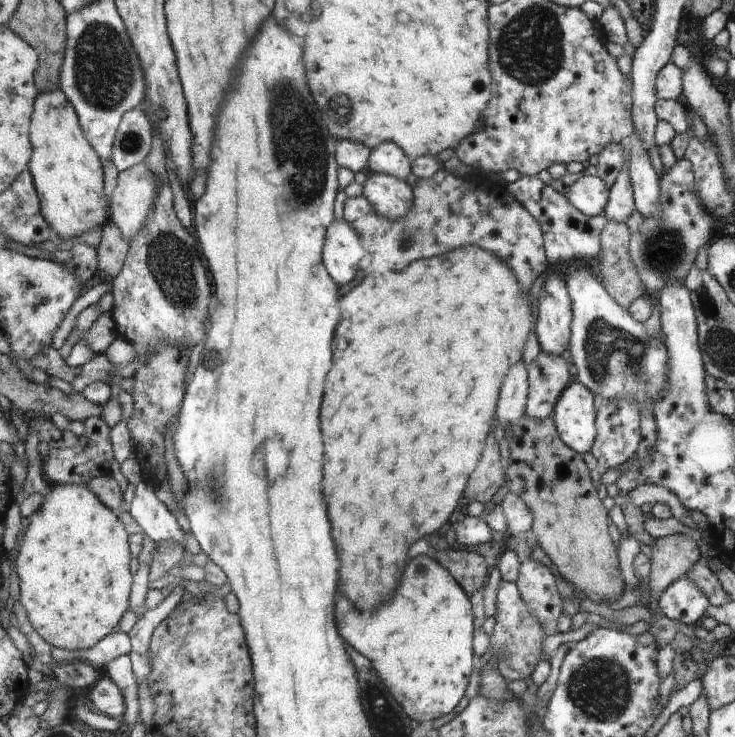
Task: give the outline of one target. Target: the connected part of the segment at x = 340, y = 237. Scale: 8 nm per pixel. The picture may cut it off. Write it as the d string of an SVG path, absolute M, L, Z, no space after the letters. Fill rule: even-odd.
M344 219L335 220L329 227L324 246L324 263L330 276L333 276L338 284L348 284L356 276L361 259L364 256L365 245L361 243L361 237L358 236L357 229L353 227L353 224L346 222Z

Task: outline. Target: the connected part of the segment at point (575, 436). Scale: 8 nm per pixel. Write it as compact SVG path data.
M573 379L558 399L552 419L556 422L561 439L574 452L592 450L597 427L594 426L594 416L596 408L592 390Z

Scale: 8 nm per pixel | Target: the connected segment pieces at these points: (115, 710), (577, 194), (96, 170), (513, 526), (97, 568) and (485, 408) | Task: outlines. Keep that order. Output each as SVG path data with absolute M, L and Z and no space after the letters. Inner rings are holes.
M108 677L98 678L90 690L90 700L94 708L110 718L118 718L127 710L125 696L117 683Z
M584 175L565 191L567 200L586 216L600 215L609 204L609 188L598 175Z
M62 90L54 92L39 92L32 116L30 136L33 144L33 160L29 171L33 175L38 196L41 199L41 211L49 221L53 234L60 240L73 240L75 237L96 230L94 226L102 226L108 218L106 212L106 194L102 192L102 160L97 150L93 148L80 126L76 111L69 103Z
M508 492L500 504L506 518L507 537L515 537L533 528L533 512L520 496Z
M53 484L38 512L25 523L16 560L21 581L21 604L31 626L50 646L64 650L88 649L110 634L128 610L130 586L133 586L132 572L128 568L128 534L108 507L86 485Z
M470 245L456 248L438 258L430 258L426 264L424 260L418 260L410 264L406 272L392 274L390 280L382 278L380 274L368 274L342 298L342 324L338 324L338 338L344 338L348 346L344 348L342 356L338 354L342 360L338 360L334 372L330 372L330 390L326 392L326 404L322 404L322 432L326 432L326 496L330 496L330 520L334 520L338 556L342 556L342 594L348 600L354 600L354 604L362 608L376 608L378 604L390 600L402 578L398 572L406 560L408 548L416 540L442 528L460 502L466 480L477 470L486 448L486 434L490 434L494 414L497 413L496 402L500 402L500 384L514 364L523 360L526 340L532 330L532 308L526 296L530 296L530 293L526 294L517 280L517 274L505 261L494 252Z

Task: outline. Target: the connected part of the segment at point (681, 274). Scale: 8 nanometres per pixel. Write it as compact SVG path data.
M686 157L676 160L670 170L662 170L660 180L660 198L658 198L658 216L644 216L639 231L630 237L629 252L637 267L638 276L645 284L649 296L658 296L662 288L672 283L684 284L688 268L694 262L694 256L700 246L706 244L712 230L712 220L700 204L701 196L696 196L696 175L692 162Z

